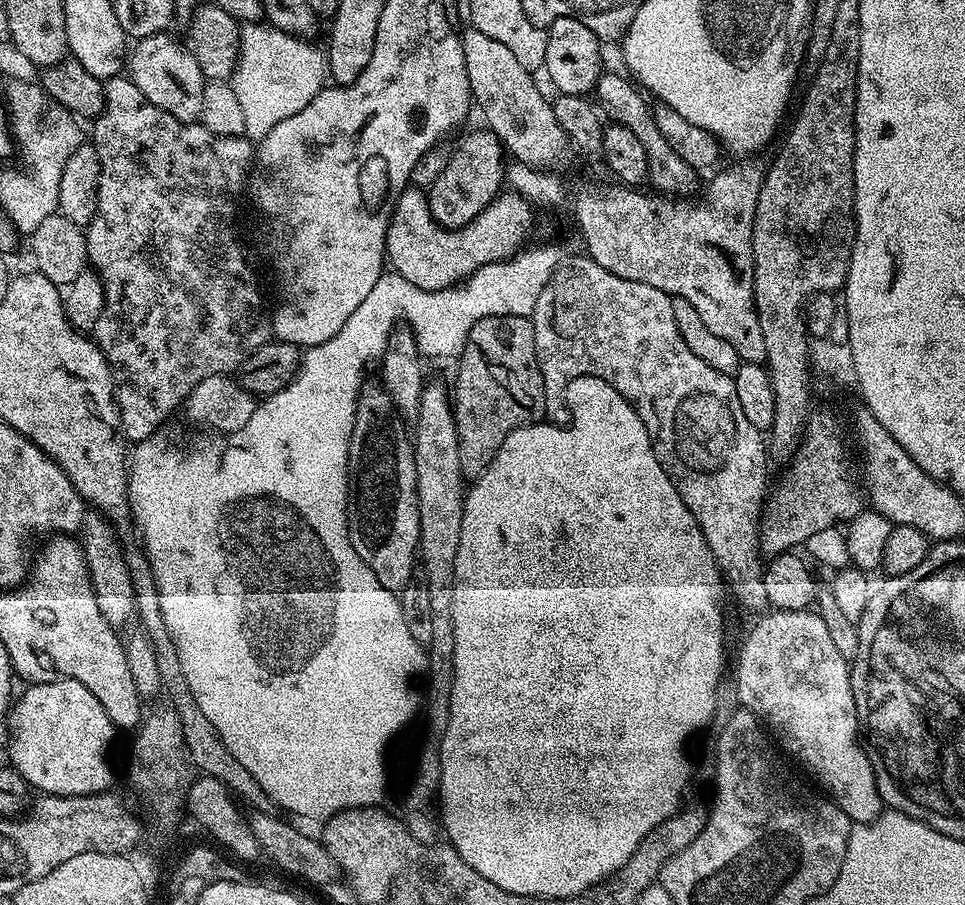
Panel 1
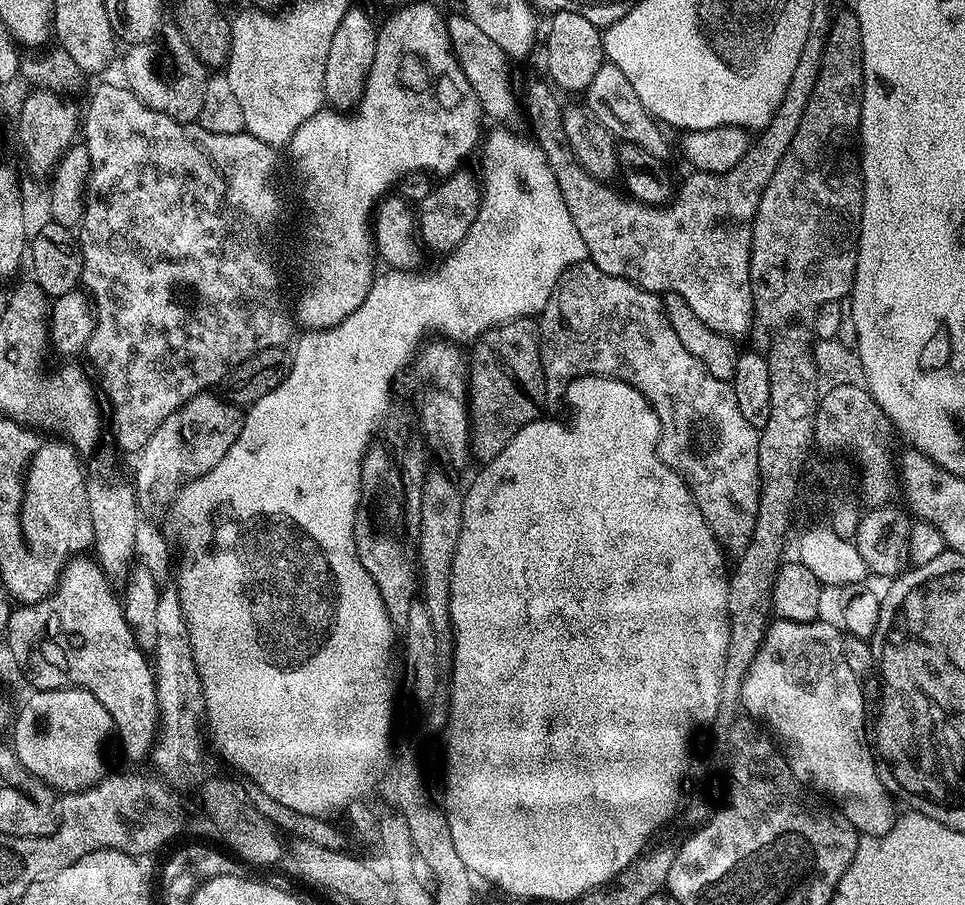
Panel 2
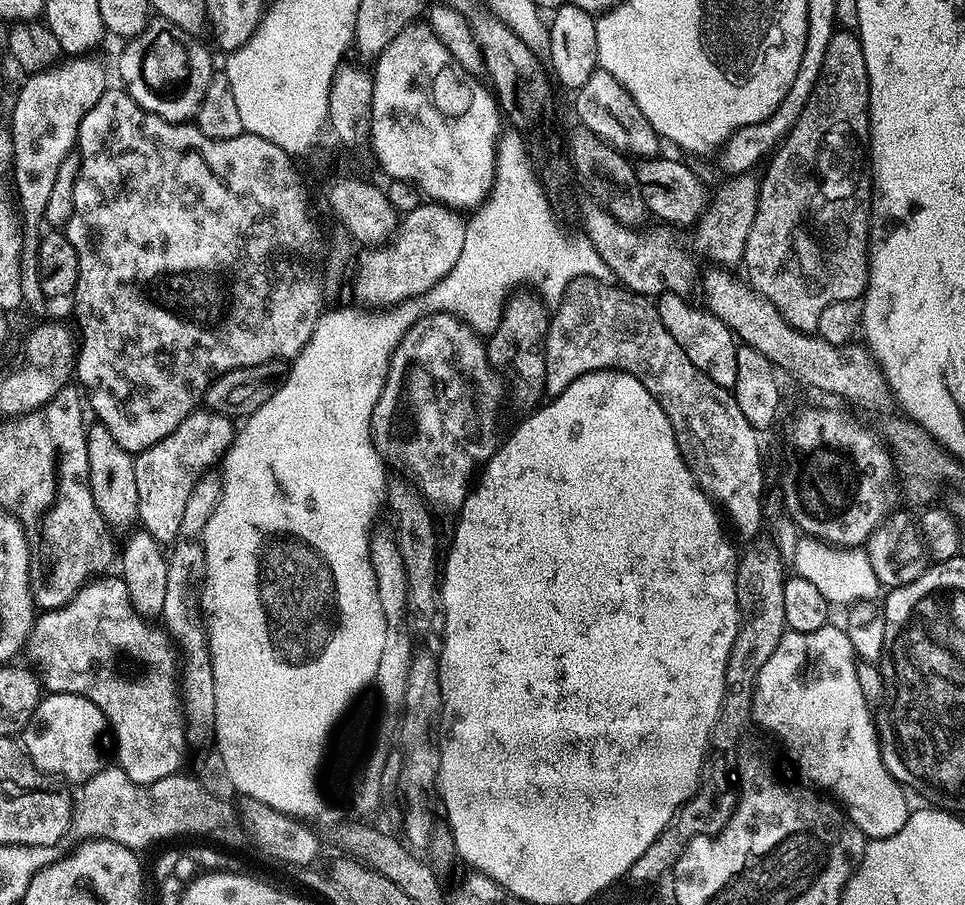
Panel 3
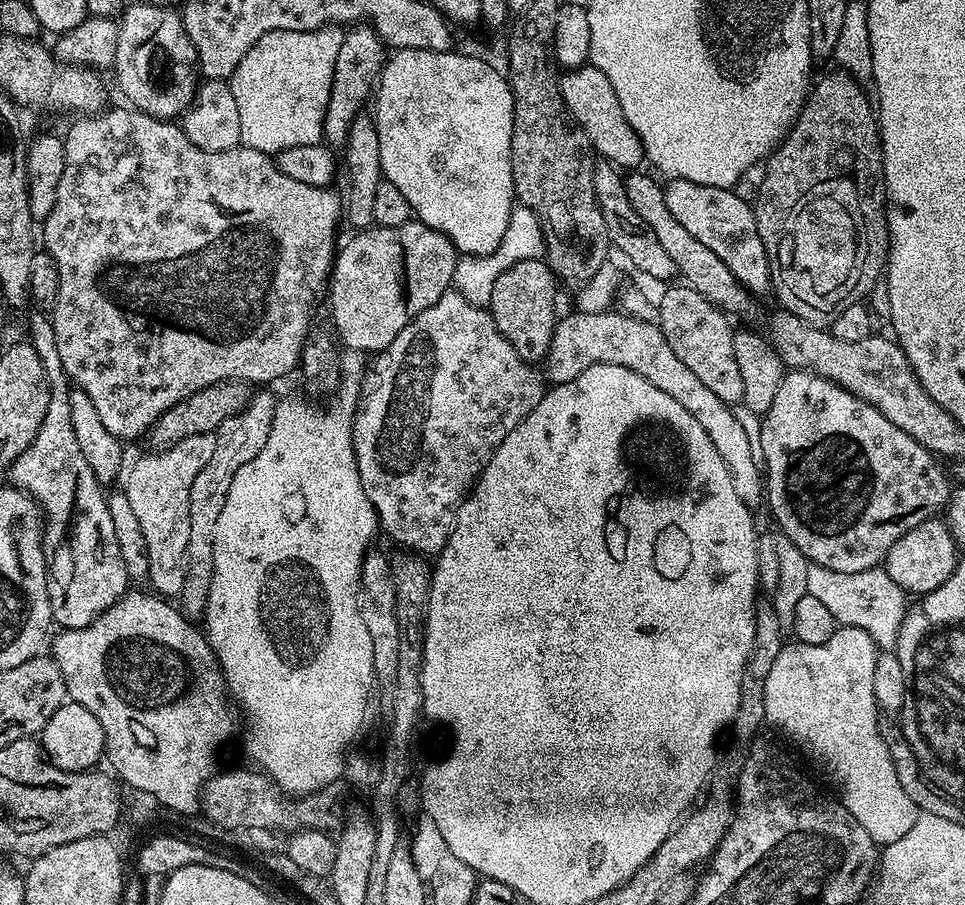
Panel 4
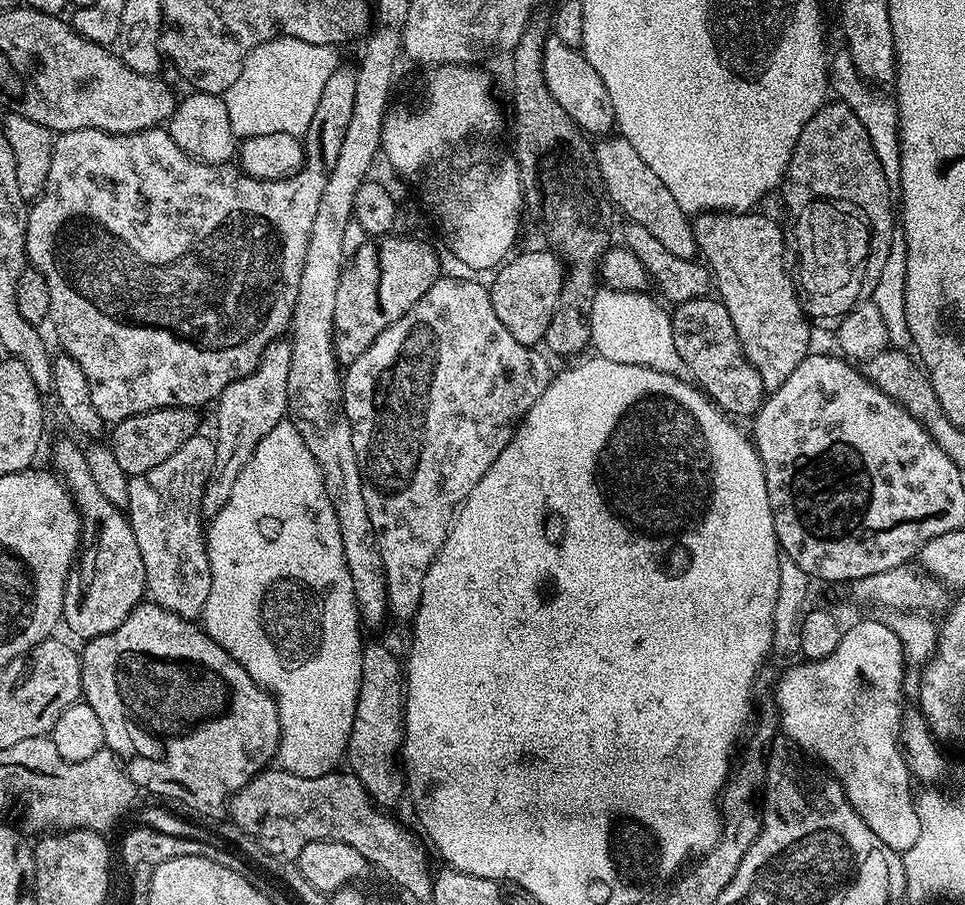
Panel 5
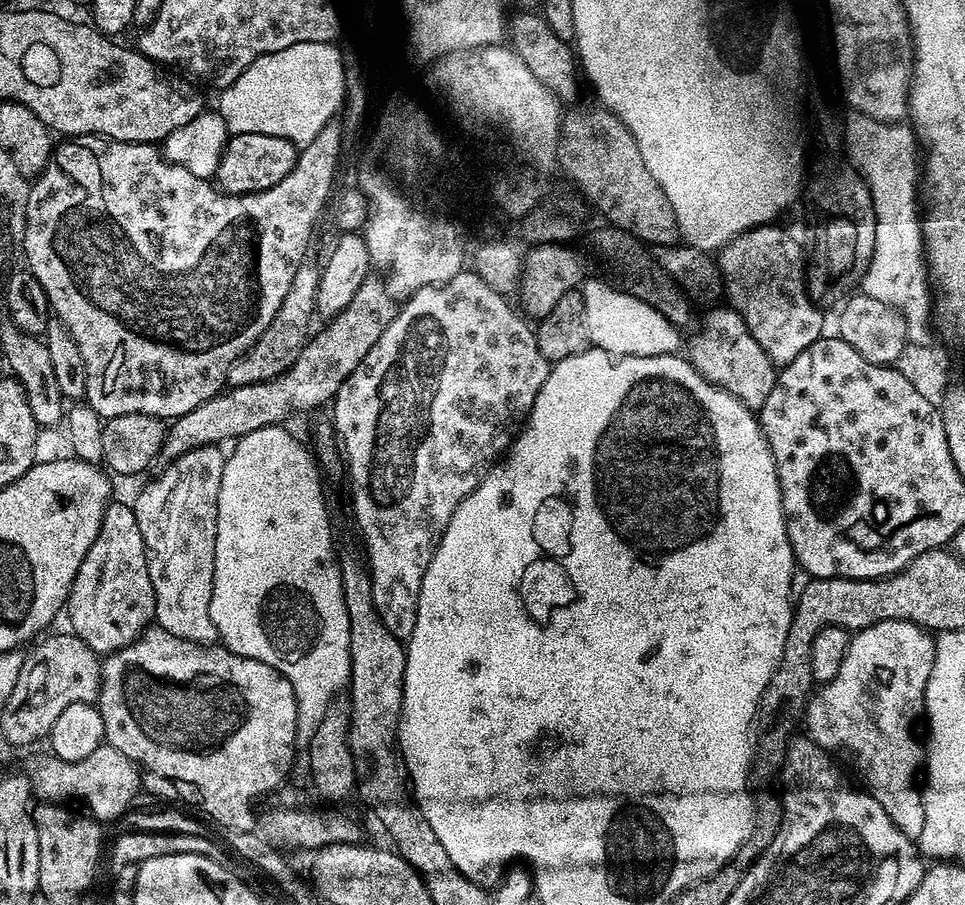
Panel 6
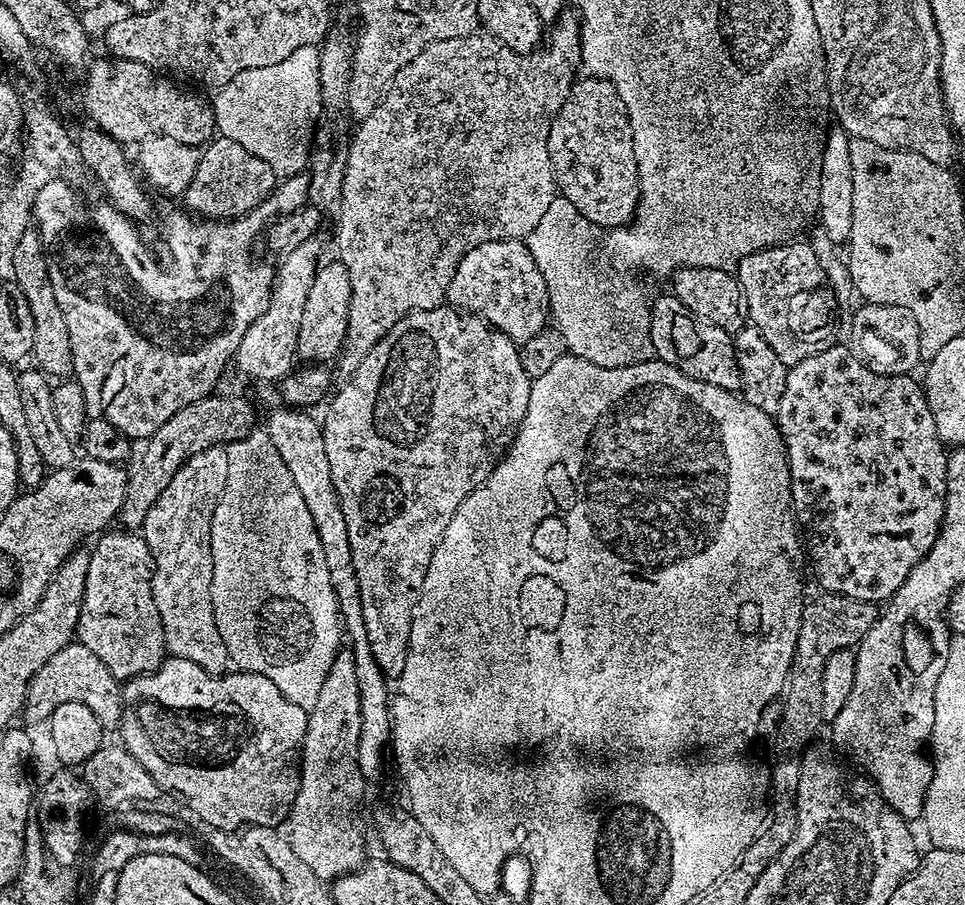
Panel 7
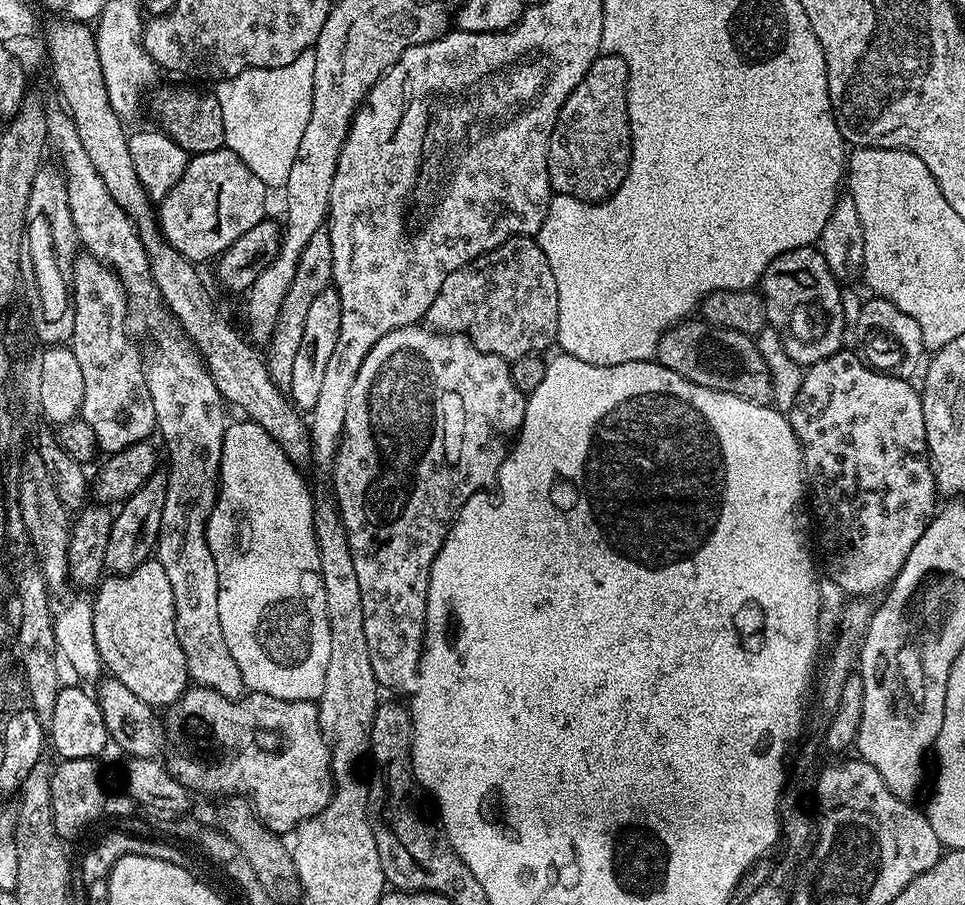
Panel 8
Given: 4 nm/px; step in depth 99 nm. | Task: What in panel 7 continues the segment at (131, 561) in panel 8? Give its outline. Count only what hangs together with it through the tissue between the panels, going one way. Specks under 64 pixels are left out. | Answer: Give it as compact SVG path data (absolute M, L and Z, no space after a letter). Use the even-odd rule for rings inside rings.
M220 395L204 396L198 402L190 402L190 406L182 406L174 418L162 422L156 433L148 437L136 468L130 468L128 472L126 498L119 515L123 527L130 530L143 529L146 514L150 514L158 498L162 498L162 490L170 486L170 478L174 478L174 474L188 463L190 457L197 456L207 448L227 446L252 435L257 424L251 402L240 396Z

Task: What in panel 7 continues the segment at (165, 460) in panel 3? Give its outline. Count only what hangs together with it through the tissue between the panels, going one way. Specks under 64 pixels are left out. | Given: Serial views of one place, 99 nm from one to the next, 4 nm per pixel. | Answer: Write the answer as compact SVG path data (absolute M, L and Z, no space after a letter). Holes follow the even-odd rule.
M227 447L207 448L190 457L174 478L170 478L170 486L162 490L162 498L146 514L142 529L152 551L152 597L158 606L158 618L162 618L167 651L198 662L208 673L216 675L223 675L231 665L228 647L222 642L222 634L218 634L214 618L214 558L210 546L210 526L227 477Z

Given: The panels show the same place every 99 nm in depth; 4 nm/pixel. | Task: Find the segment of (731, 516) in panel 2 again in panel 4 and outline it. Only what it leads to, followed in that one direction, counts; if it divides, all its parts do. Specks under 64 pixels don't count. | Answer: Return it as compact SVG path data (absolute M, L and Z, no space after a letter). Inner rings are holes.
M620 310L579 311L565 320L564 317L557 319L546 357L547 379L552 379L553 385L565 384L578 378L578 374L595 364L626 366L626 370L642 374L646 382L654 382L658 390L666 390L670 398L682 402L682 406L686 406L686 410L690 410L690 414L698 418L698 422L710 436L710 442L714 442L714 450L718 450L730 470L730 478L734 482L734 490L738 490L738 498L742 498L742 502L749 506L756 506L759 500L761 503L766 484L761 472L753 465L749 439L736 420L733 409L724 404L718 394L713 394L711 390L706 390L706 386L702 386L702 381L682 363L682 358L678 358L678 354L670 350L670 342L666 342L659 327L649 320L639 320L637 316L627 315Z

